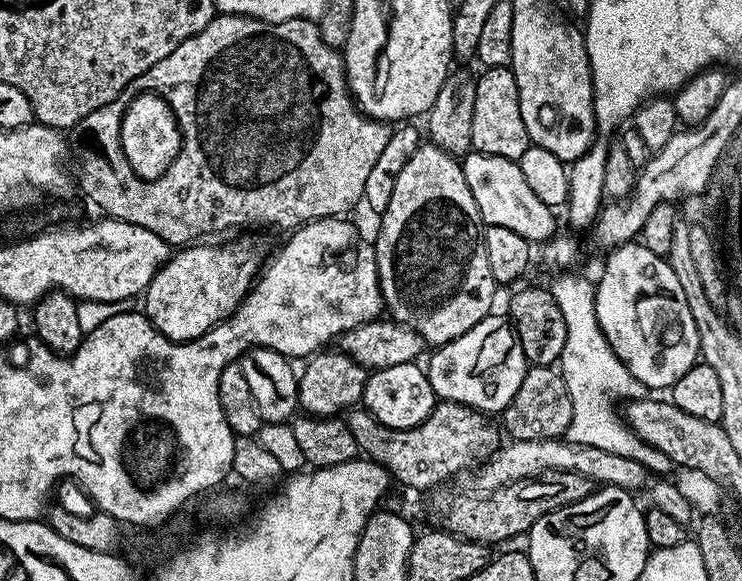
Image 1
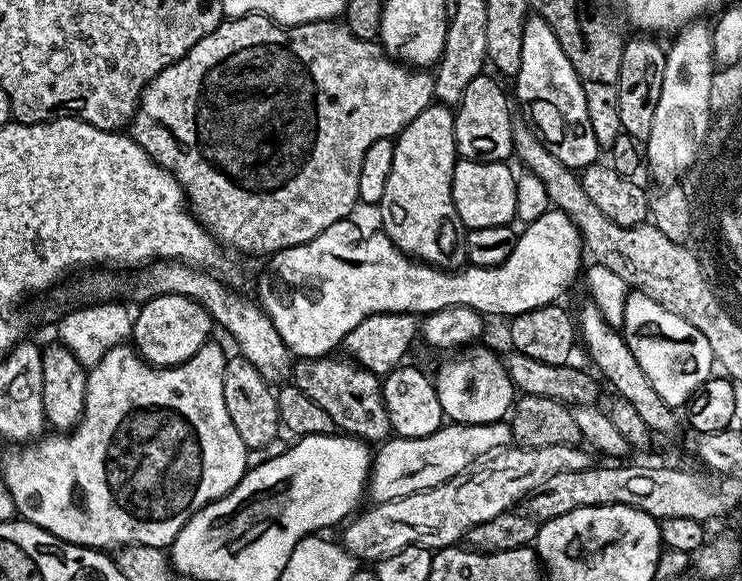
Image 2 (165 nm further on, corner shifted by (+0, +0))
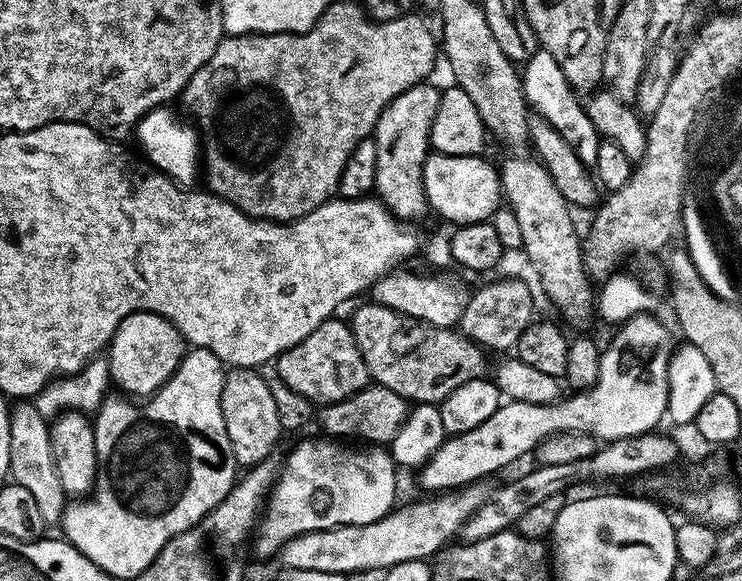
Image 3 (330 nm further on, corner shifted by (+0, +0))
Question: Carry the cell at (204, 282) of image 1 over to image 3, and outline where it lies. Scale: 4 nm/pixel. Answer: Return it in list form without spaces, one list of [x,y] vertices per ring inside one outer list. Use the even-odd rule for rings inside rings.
[[[132,312],[122,318],[106,349],[111,383],[132,398],[151,398],[173,376],[185,355],[184,335],[153,312]]]

